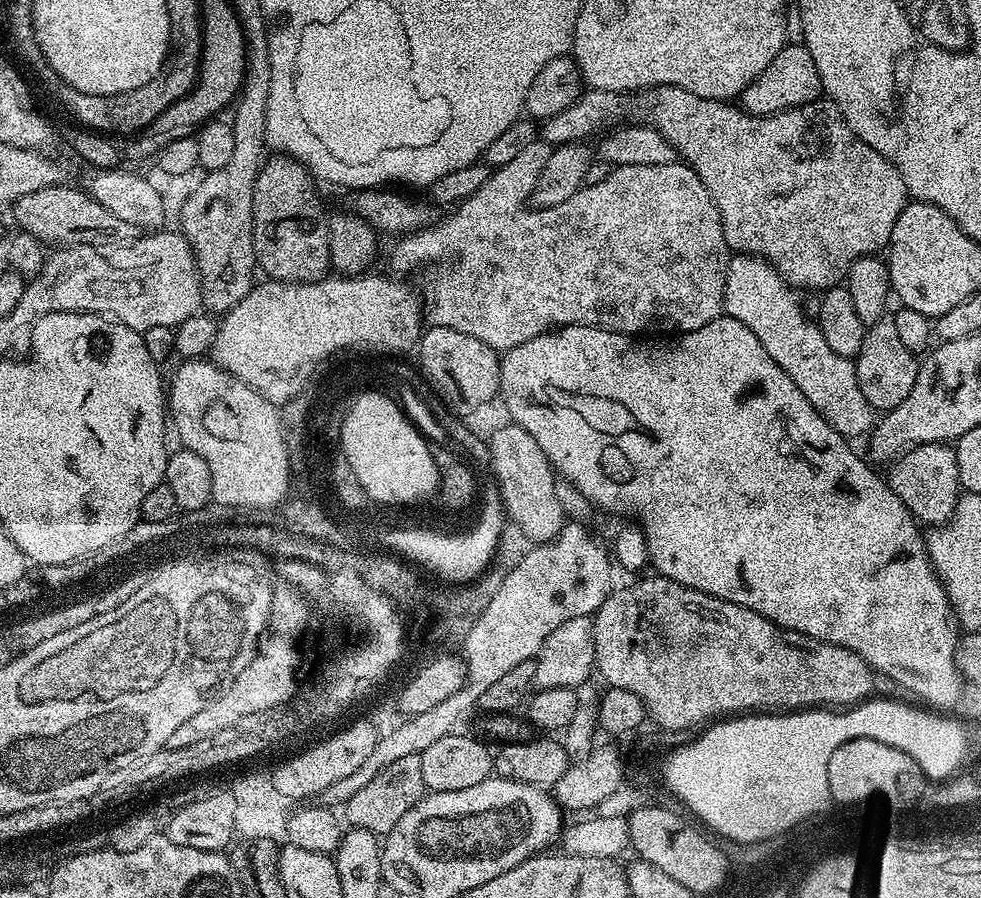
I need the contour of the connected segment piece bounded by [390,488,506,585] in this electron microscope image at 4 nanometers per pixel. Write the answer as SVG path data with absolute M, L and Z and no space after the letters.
M490 488L484 496L484 504L476 524L469 530L460 530L460 538L446 538L432 532L392 532L391 553L422 567L439 581L451 585L470 583L488 570L498 542L503 539L506 513L499 489Z

